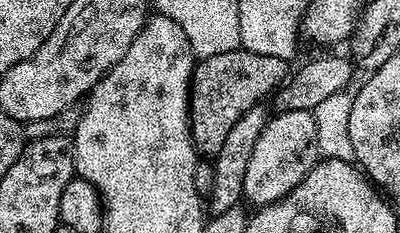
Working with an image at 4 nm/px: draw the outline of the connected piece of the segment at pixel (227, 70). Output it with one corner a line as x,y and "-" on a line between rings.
238,50
214,57
198,59
193,66
193,78
189,82
189,129
193,146
205,158
216,157
231,126
247,114
265,95
276,93
279,85
286,79
286,61

